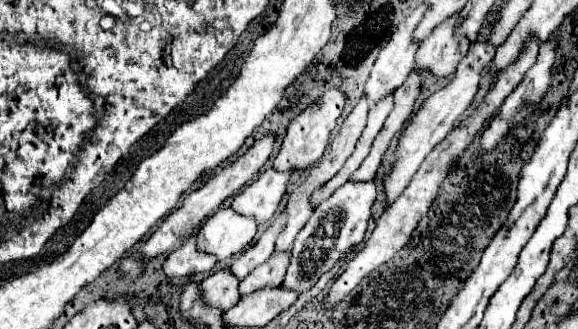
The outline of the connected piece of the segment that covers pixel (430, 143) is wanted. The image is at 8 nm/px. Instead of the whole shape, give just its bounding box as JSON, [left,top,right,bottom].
[385,42,495,204]

